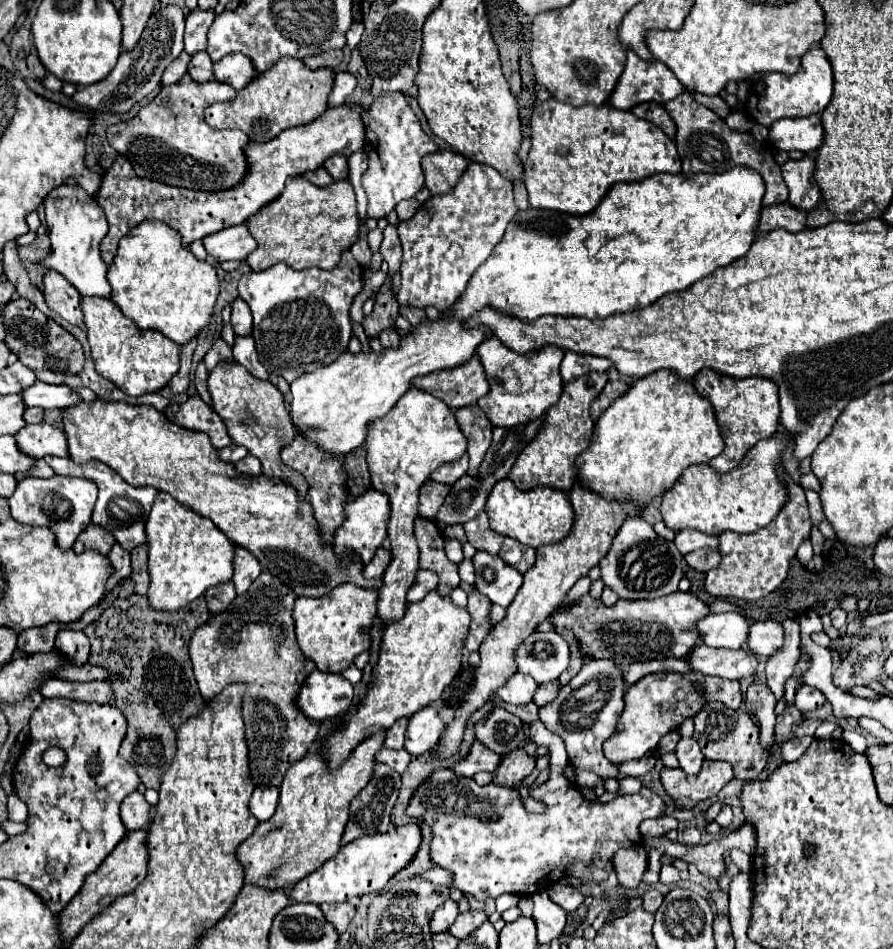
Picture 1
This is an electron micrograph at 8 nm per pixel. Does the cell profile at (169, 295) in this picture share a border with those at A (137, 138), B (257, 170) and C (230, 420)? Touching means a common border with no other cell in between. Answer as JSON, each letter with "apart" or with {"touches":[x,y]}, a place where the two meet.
{"A":"apart","B":{"touches":[145,221]},"C":"apart"}

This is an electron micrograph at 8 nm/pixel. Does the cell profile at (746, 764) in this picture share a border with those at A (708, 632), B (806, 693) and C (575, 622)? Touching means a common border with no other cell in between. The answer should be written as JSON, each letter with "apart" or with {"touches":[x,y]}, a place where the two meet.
{"A":"apart","B":"apart","C":"apart"}

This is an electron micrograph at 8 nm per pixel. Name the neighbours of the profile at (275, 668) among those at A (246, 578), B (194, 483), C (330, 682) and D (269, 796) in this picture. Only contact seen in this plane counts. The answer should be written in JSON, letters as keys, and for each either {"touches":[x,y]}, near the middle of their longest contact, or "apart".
{"A":{"touches":[251,584]},"B":{"touches":[281,581]},"C":{"touches":[297,695]},"D":{"touches":[267,786]}}

